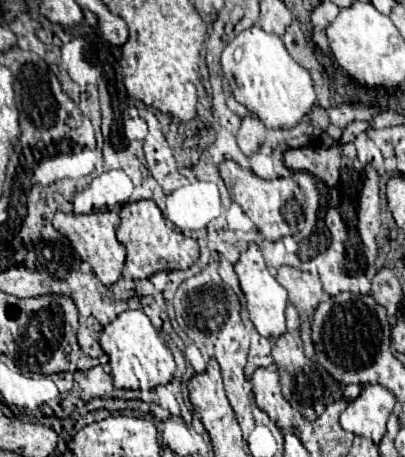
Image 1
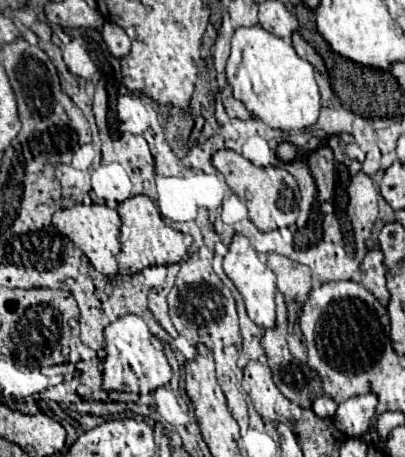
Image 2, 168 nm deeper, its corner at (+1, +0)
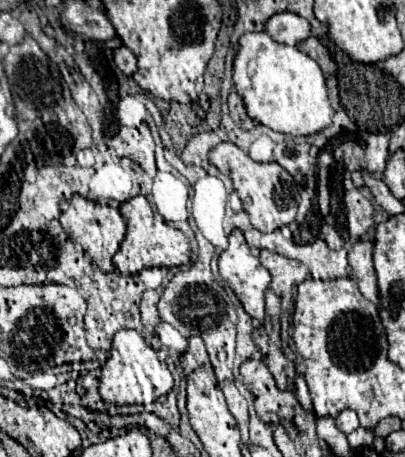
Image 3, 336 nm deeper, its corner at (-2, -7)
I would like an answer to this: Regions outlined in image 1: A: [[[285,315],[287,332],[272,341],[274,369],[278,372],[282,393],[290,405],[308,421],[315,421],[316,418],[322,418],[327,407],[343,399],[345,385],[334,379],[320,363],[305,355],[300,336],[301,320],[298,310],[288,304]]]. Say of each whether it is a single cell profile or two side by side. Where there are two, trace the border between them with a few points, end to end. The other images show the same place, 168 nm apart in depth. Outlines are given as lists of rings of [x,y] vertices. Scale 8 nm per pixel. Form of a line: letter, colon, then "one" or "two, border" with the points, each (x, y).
A: one

